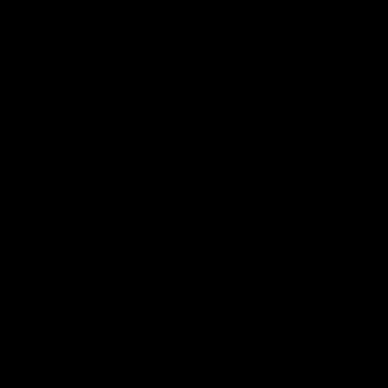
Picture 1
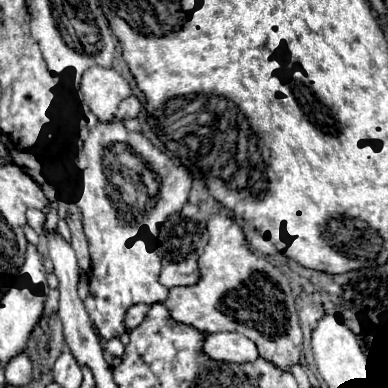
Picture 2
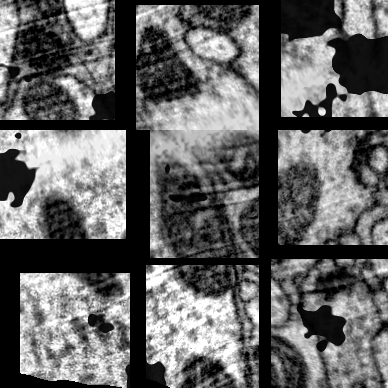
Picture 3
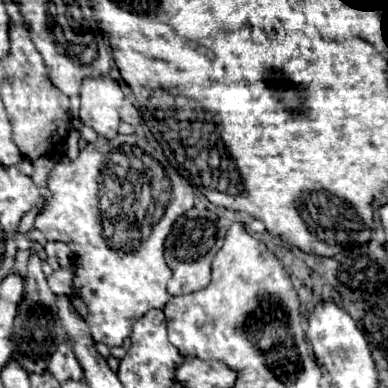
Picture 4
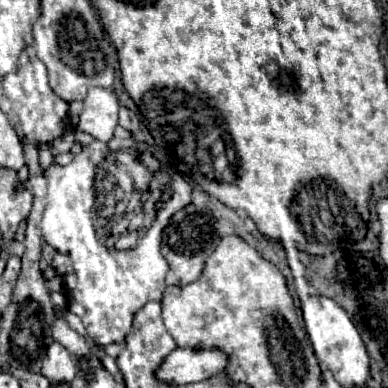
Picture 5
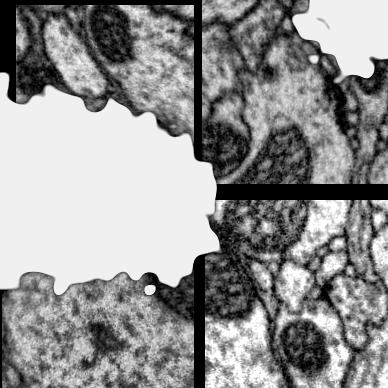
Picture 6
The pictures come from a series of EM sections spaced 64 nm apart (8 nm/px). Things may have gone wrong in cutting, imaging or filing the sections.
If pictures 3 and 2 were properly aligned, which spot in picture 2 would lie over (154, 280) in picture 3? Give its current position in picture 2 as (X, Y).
(247, 82)

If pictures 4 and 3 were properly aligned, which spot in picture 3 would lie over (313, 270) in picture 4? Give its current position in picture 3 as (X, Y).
(89, 77)

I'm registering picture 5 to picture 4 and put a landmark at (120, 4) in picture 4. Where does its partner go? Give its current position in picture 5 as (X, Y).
(128, 7)

